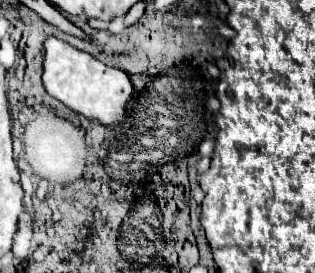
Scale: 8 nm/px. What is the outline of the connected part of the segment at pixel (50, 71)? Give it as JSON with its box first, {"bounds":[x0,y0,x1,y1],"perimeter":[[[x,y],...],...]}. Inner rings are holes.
{"bounds":[43,37,135,127],"perimeter":[[[47,37],[43,43],[43,85],[45,91],[61,101],[65,107],[83,115],[89,121],[99,121],[105,127],[121,125],[127,117],[127,105],[135,97],[135,85],[131,77],[115,67],[107,67],[93,55],[79,51],[59,37]]]}

